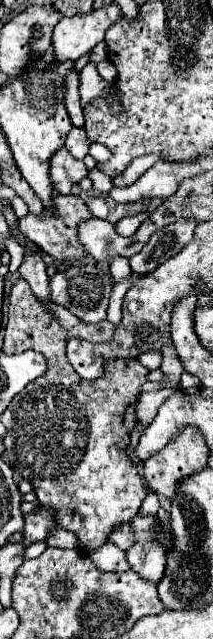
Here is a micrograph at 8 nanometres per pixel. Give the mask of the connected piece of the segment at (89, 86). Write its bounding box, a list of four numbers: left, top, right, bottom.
[81,64,121,112]

